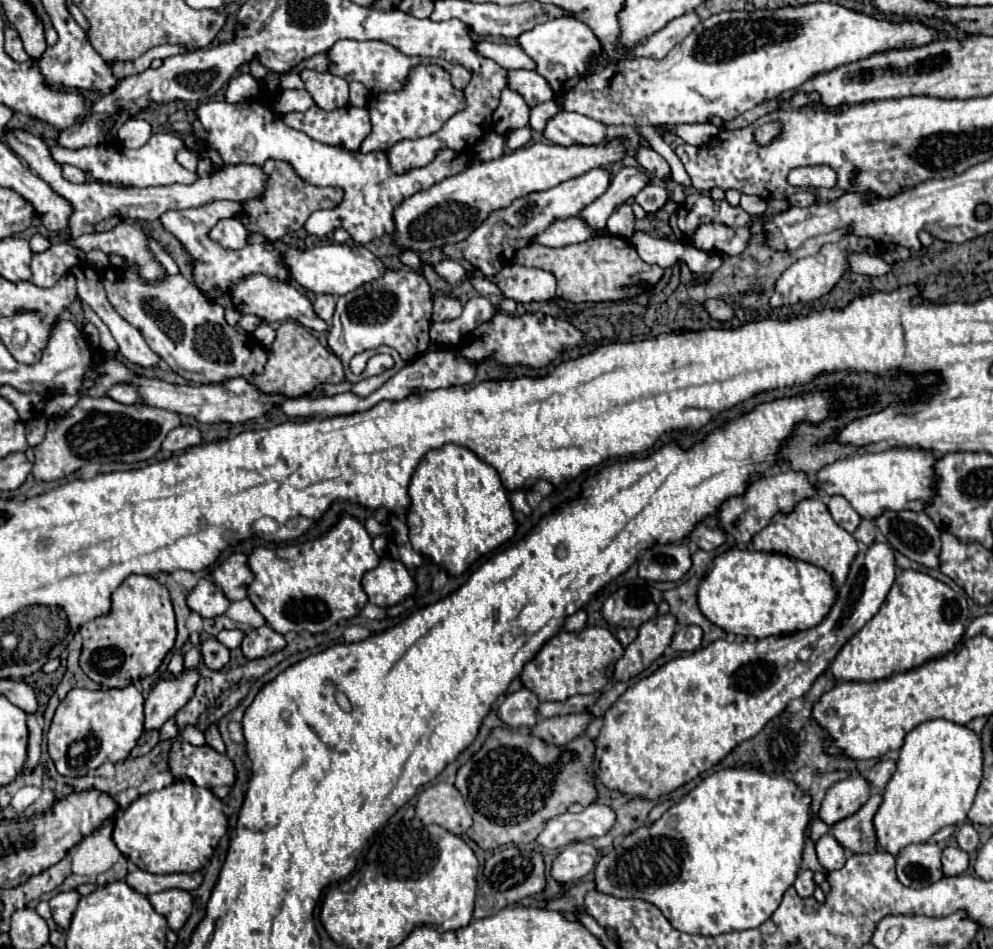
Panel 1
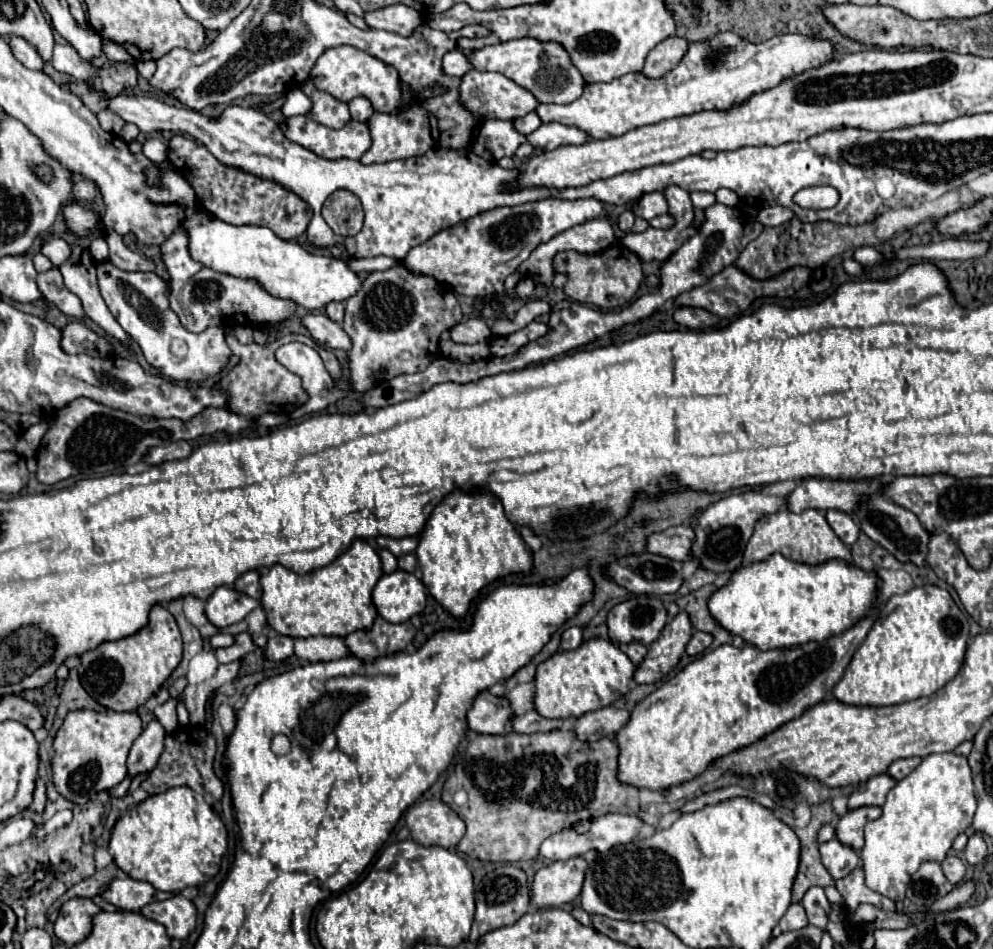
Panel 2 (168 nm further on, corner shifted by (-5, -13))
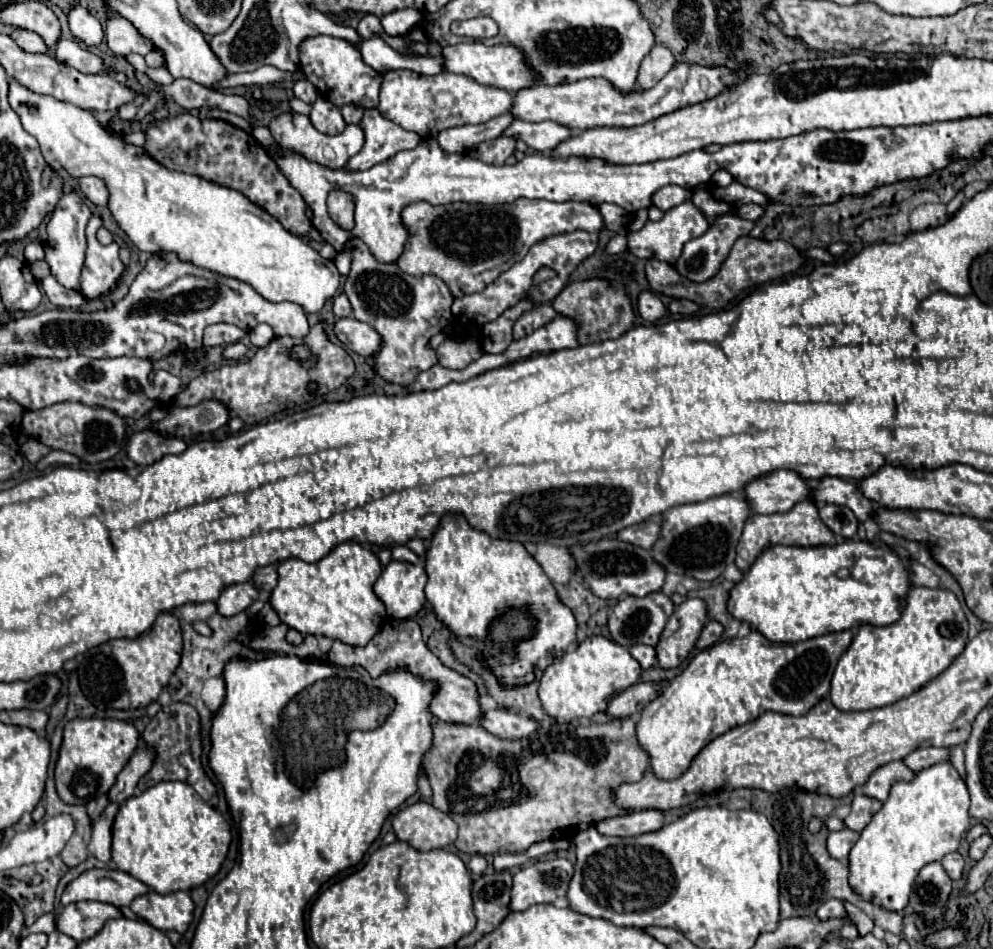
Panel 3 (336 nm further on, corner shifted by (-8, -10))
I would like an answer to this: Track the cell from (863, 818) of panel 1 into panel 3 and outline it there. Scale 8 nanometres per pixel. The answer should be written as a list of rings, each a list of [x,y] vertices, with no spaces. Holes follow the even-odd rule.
[[[856,794],[854,800],[852,800],[852,810],[850,814],[844,818],[844,824],[850,828],[850,830],[856,830],[856,832],[862,832],[864,826],[872,820],[872,816],[880,810],[882,802],[876,800],[876,798],[870,798],[866,794]]]

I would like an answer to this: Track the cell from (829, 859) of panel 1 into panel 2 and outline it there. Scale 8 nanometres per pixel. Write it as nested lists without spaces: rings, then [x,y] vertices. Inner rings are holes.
[[[831,839],[821,845],[821,861],[833,879],[843,879],[855,869],[859,857],[851,847],[845,847],[837,839]]]

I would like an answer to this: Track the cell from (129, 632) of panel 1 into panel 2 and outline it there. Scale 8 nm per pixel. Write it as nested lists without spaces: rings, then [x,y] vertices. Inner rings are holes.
[[[153,605],[149,623],[135,635],[119,641],[107,641],[81,655],[79,677],[85,691],[103,707],[113,711],[135,711],[143,705],[171,675],[181,661],[181,633],[175,617],[163,605]]]

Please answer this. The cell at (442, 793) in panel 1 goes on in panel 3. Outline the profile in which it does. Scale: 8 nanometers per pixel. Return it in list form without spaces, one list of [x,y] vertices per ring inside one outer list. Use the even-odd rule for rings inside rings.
[[[416,802],[392,818],[392,830],[400,842],[420,852],[446,848],[456,840],[458,824],[428,802]]]

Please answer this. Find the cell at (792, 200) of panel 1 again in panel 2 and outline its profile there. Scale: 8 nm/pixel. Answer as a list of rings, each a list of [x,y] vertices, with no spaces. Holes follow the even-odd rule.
[[[777,205],[777,207],[765,207],[765,209],[761,209],[759,215],[757,215],[757,221],[763,223],[763,225],[775,227],[775,225],[783,225],[783,223],[791,221],[793,217],[795,217],[795,213],[789,207]]]

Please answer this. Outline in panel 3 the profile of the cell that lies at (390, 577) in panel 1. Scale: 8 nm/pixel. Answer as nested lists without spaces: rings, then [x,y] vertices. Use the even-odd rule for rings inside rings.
[[[392,560],[384,566],[374,592],[384,602],[388,616],[393,619],[412,618],[424,606],[426,572],[422,566]]]

